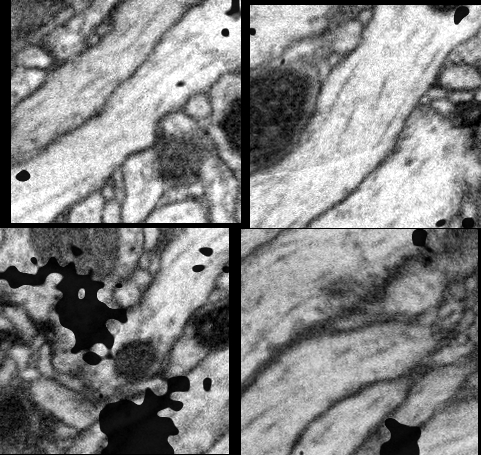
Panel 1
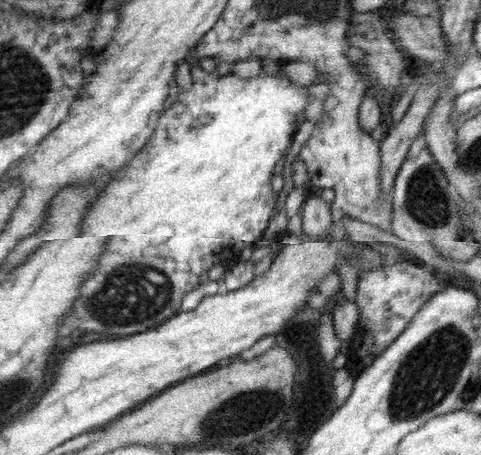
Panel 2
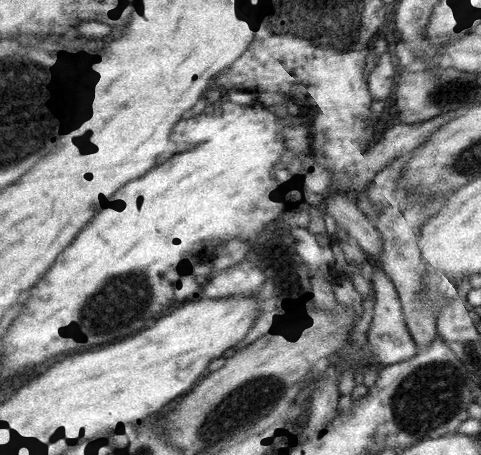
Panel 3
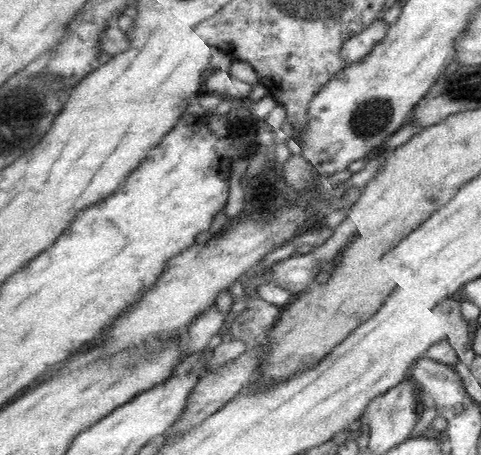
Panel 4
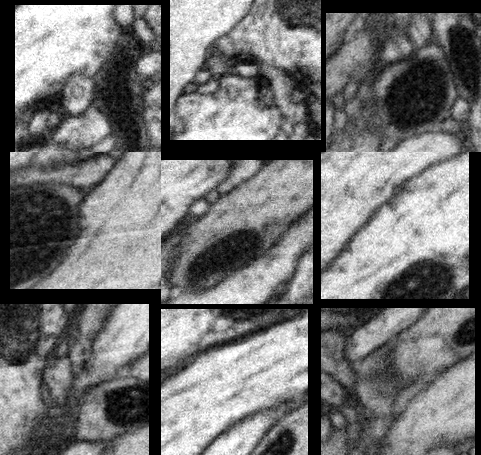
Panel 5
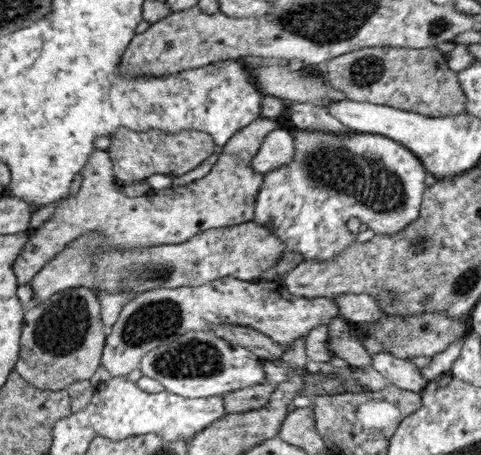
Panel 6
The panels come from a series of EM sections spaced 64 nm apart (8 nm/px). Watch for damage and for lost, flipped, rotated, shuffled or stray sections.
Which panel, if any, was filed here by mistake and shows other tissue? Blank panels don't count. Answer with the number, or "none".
6

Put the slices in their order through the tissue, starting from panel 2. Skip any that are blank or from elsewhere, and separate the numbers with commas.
2, 3, 5, 1, 4

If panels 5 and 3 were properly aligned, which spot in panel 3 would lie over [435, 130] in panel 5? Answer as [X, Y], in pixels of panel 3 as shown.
[447, 433]

